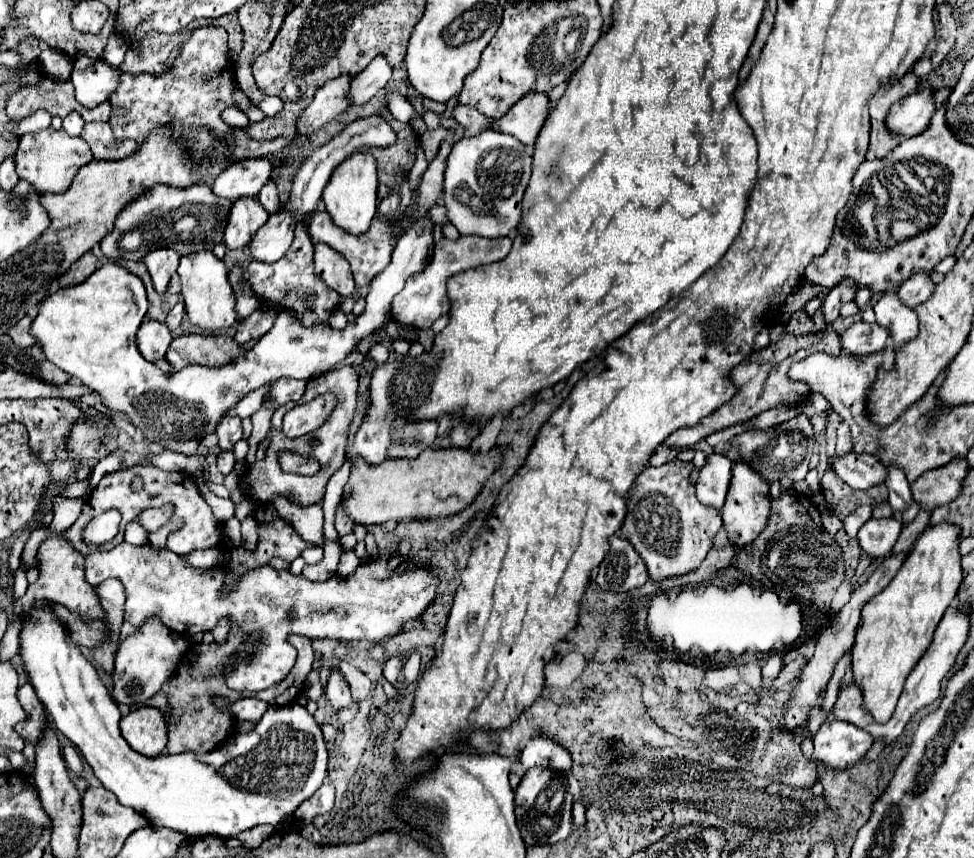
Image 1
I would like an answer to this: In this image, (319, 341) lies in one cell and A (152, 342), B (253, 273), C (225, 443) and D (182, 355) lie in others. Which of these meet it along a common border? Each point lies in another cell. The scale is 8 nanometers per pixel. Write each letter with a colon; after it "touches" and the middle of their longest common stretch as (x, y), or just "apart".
A: touches (144, 356)
B: touches (301, 321)
C: touches (218, 422)
D: touches (212, 366)

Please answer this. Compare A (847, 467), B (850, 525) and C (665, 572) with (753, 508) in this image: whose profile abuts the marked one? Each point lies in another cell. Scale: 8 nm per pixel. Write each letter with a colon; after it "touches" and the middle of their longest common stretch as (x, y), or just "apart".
A: apart
B: apart
C: touches (721, 519)

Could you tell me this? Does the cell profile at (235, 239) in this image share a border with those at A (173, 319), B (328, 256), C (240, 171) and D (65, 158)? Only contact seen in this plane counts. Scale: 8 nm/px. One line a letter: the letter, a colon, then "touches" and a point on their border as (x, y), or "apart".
A: apart
B: apart
C: touches (244, 197)
D: apart

